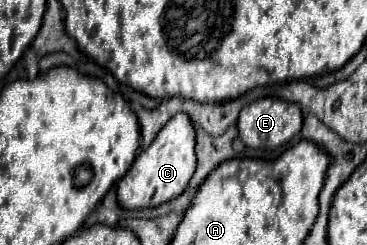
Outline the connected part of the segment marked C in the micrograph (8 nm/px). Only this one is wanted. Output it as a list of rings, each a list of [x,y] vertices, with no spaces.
[[[174,115],[158,133],[154,143],[144,149],[130,171],[118,181],[118,201],[126,209],[142,209],[142,207],[158,207],[182,195],[190,177],[196,169],[196,129],[188,115]]]

